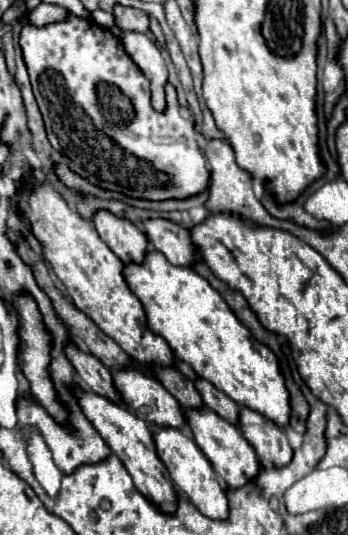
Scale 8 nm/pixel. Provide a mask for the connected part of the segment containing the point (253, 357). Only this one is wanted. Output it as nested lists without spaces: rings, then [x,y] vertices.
[[[150,249],[142,263],[124,265],[122,275],[144,307],[148,329],[164,337],[178,359],[188,363],[198,377],[208,379],[238,405],[258,411],[280,427],[288,425],[288,389],[276,355],[252,337],[206,279],[190,267],[174,267],[156,249]]]

